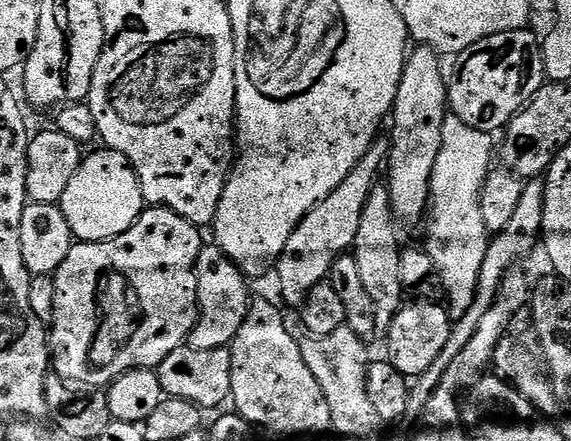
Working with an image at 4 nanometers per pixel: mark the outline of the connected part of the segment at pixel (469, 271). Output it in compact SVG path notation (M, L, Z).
M449 114L444 119L442 128L442 150L438 150L438 162L434 164L432 175L432 194L430 207L426 213L428 224L428 244L426 250L430 258L434 258L434 266L438 266L438 274L442 274L443 295L448 296L446 304L453 313L463 314L470 310L474 302L478 276L482 274L482 262L486 259L486 250L490 234L486 230L486 222L482 220L482 186L488 180L492 164L493 137L482 130L474 130L457 116Z

